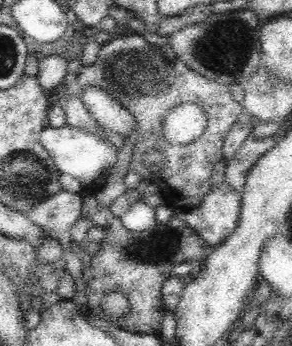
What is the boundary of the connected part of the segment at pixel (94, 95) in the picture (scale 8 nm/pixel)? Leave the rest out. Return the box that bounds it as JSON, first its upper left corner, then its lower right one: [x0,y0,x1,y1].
[80,86,137,137]

